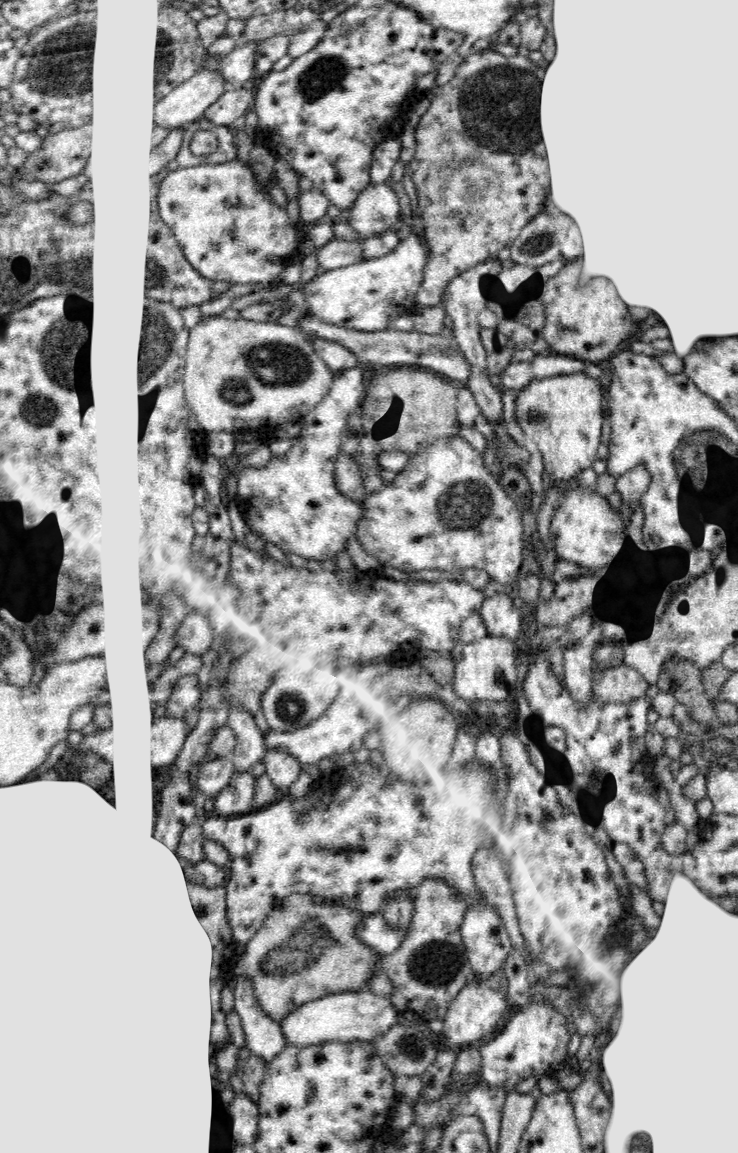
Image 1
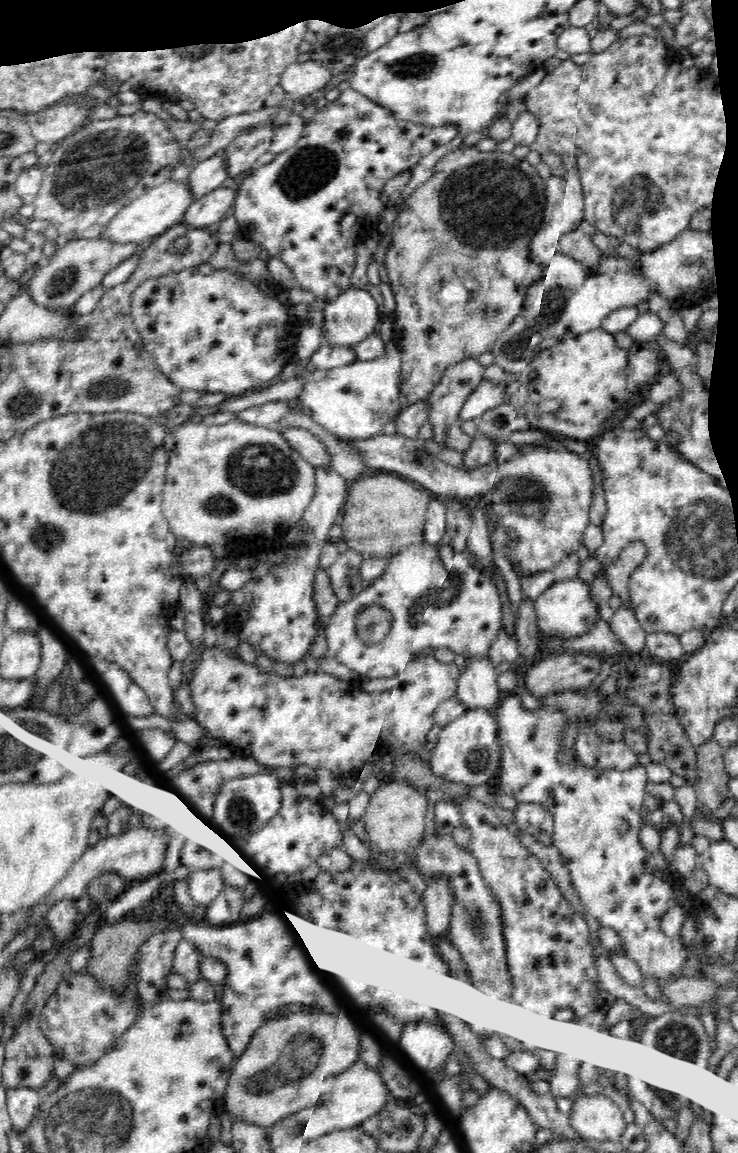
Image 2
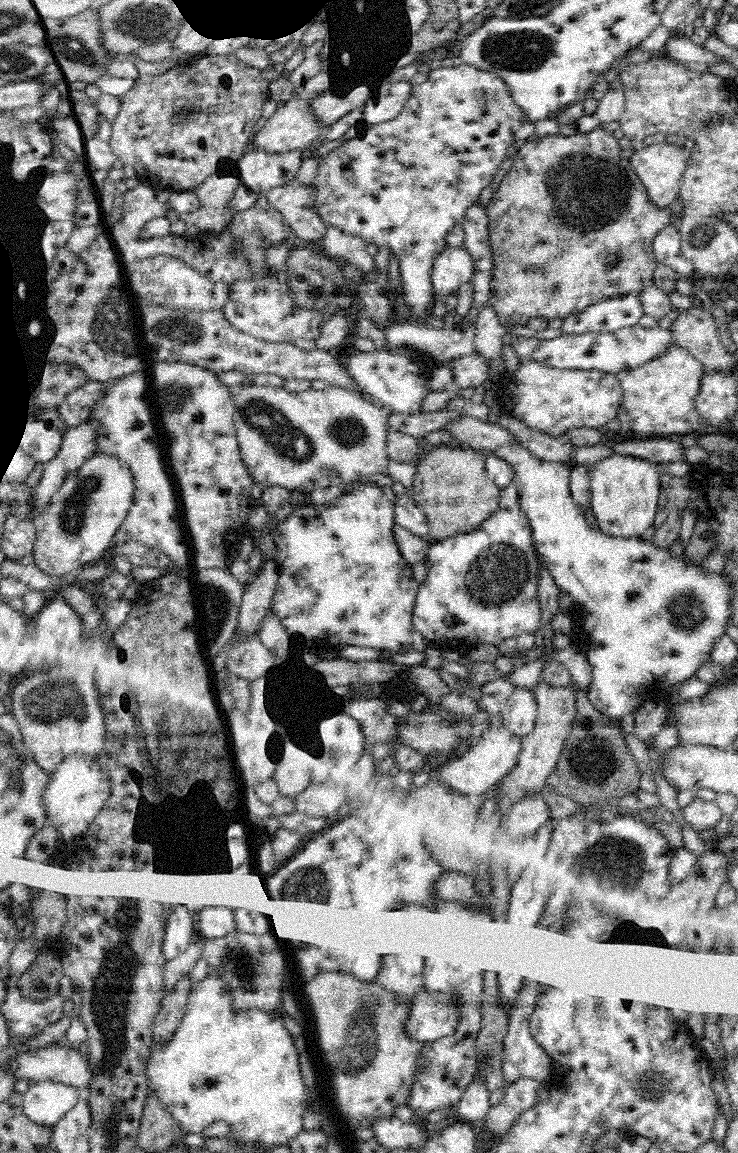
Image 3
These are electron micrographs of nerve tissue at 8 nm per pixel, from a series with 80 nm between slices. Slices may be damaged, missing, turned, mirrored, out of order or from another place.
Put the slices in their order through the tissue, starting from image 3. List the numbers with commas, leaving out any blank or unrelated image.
3, 1, 2

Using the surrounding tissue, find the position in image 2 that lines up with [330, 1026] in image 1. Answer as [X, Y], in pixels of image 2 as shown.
[337, 1116]

